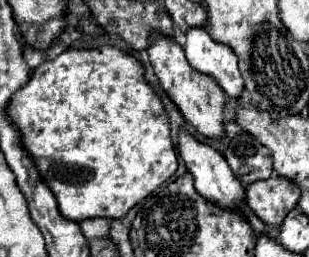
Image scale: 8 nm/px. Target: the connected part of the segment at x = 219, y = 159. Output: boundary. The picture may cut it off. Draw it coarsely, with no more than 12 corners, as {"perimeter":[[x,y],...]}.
{"perimeter":[[179,130],[179,156],[203,198],[241,208],[227,160]]}

